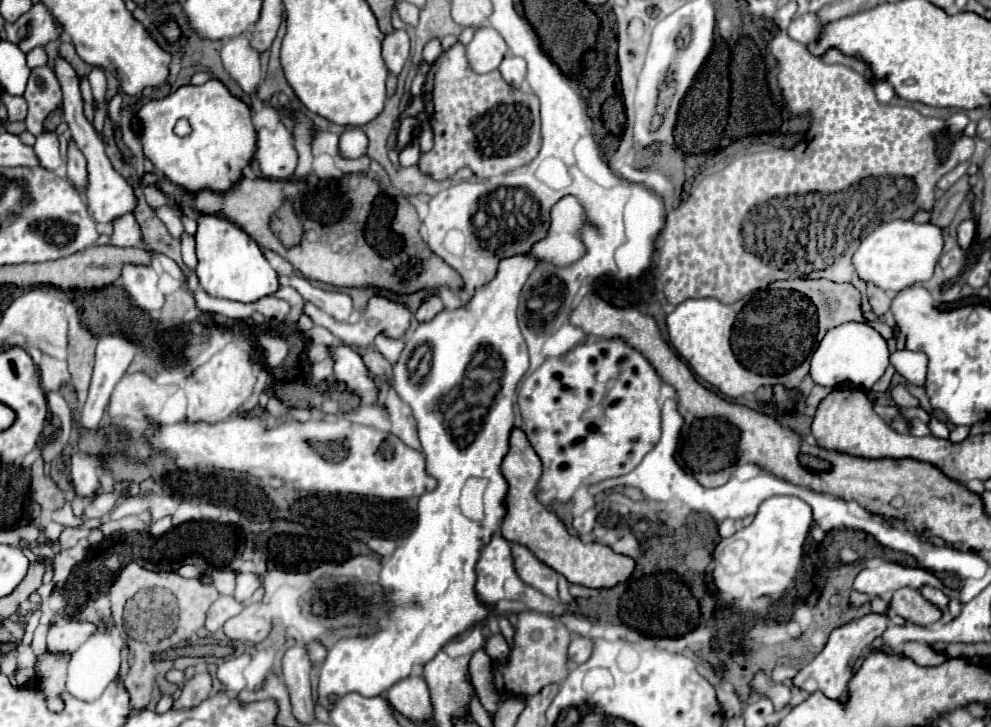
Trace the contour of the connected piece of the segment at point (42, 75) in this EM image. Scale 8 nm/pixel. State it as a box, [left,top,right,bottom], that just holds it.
[25,67,63,135]

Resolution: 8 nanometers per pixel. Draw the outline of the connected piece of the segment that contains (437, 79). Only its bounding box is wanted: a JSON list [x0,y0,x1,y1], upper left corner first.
[419,43,539,181]

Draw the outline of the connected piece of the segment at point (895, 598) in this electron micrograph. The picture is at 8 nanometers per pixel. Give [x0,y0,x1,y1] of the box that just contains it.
[889,587,941,627]

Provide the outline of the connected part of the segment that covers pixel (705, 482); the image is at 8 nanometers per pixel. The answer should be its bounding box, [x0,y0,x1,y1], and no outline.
[695,469,727,487]

